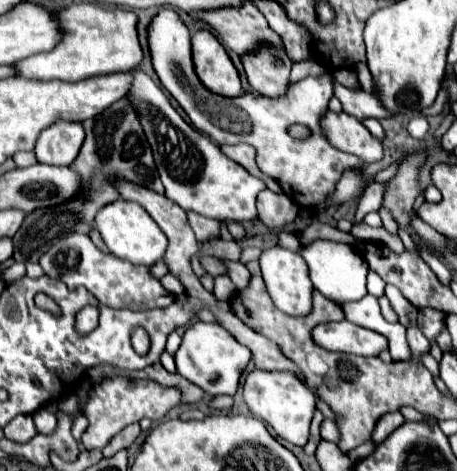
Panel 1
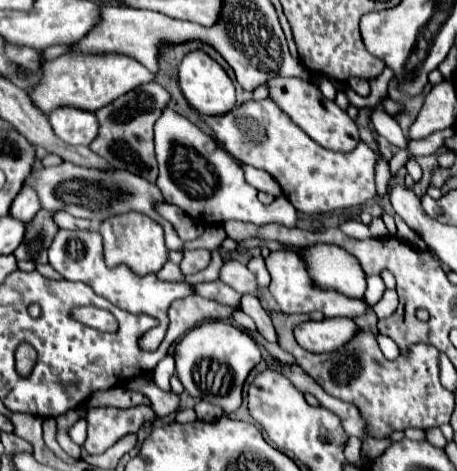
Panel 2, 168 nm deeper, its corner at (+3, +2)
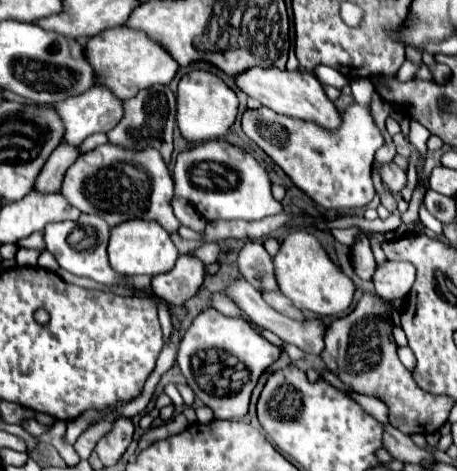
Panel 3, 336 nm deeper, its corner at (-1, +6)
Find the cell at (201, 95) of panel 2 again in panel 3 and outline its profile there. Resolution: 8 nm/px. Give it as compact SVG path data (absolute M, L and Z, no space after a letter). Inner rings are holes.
M195 69L185 73L185 77L181 77L179 81L177 123L183 137L189 141L207 141L207 139L223 137L237 117L237 107L239 107L239 99L235 91L211 71Z

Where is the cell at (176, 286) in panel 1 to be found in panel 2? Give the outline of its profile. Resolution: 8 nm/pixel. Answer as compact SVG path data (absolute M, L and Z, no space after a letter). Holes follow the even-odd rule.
M219 279L194 285L194 289L197 295L201 295L205 299L213 299L213 301L217 301L221 305L231 307L233 311L241 311L241 305L239 305L241 295L235 289L231 289L229 285L225 285L223 281L219 281Z

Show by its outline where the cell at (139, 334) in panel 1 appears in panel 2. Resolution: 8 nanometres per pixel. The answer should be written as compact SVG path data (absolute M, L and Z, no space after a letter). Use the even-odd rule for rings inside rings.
M75 229L75 231L57 231L51 247L49 247L49 265L59 271L65 279L69 281L81 281L85 285L89 285L97 295L109 299L113 305L129 311L129 313L149 313L155 319L159 319L159 326L150 329L145 335L139 339L141 349L146 351L154 351L163 340L169 319L167 315L167 307L171 305L171 301L175 299L183 299L189 295L195 295L195 289L191 283L167 283L167 281L159 281L155 275L145 275L139 277L133 271L125 269L125 267L117 267L117 269L107 269L105 261L103 261L103 243L101 243L101 235L95 229Z

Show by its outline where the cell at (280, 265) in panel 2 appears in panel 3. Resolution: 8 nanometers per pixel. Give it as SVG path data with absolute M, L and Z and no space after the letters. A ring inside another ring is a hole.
M307 231L289 233L273 259L273 265L281 293L287 295L297 309L311 311L317 317L331 317L343 313L351 305L355 291L353 281L333 265L321 243Z

